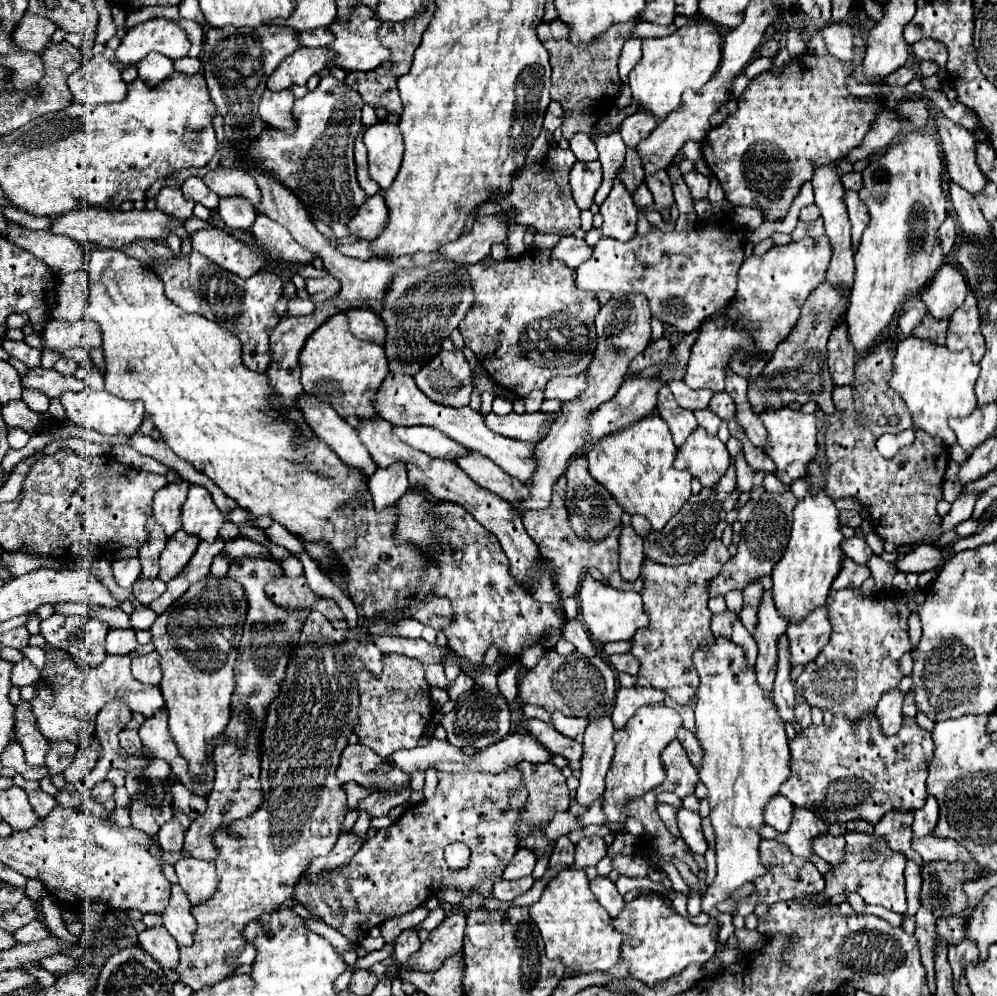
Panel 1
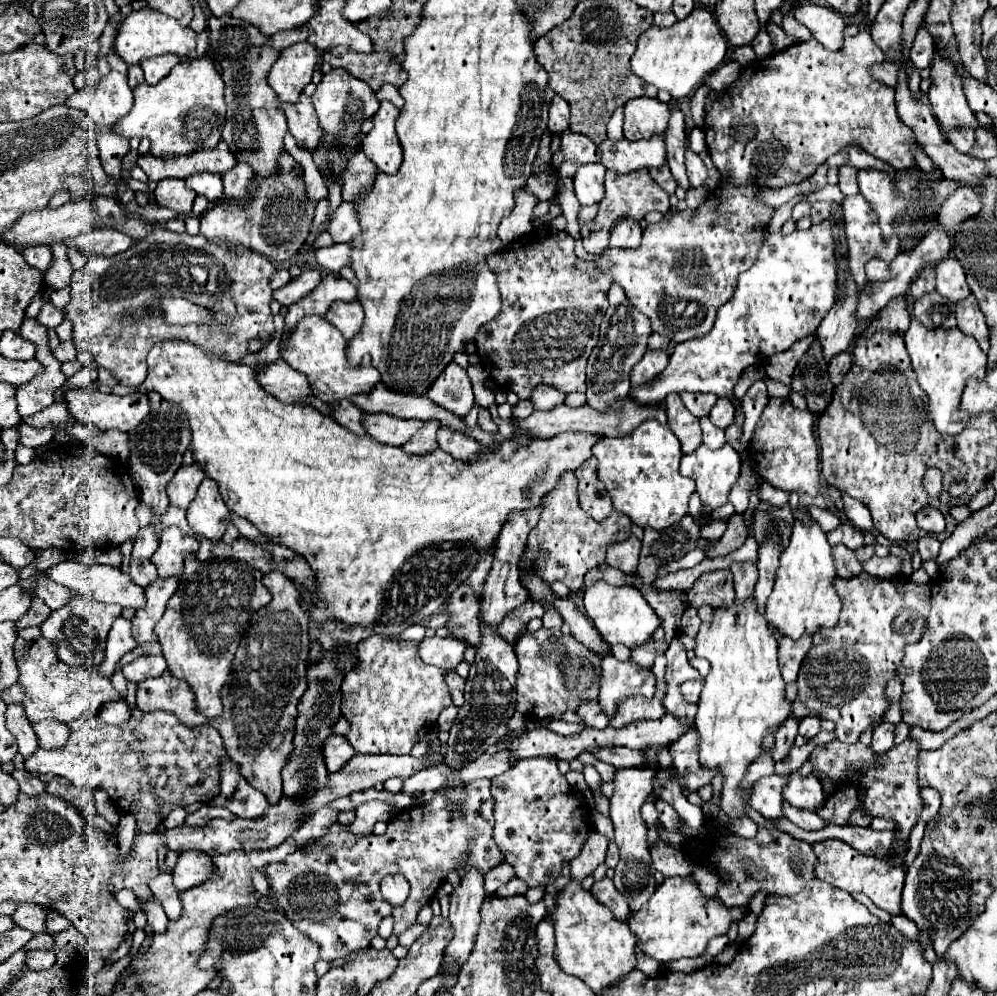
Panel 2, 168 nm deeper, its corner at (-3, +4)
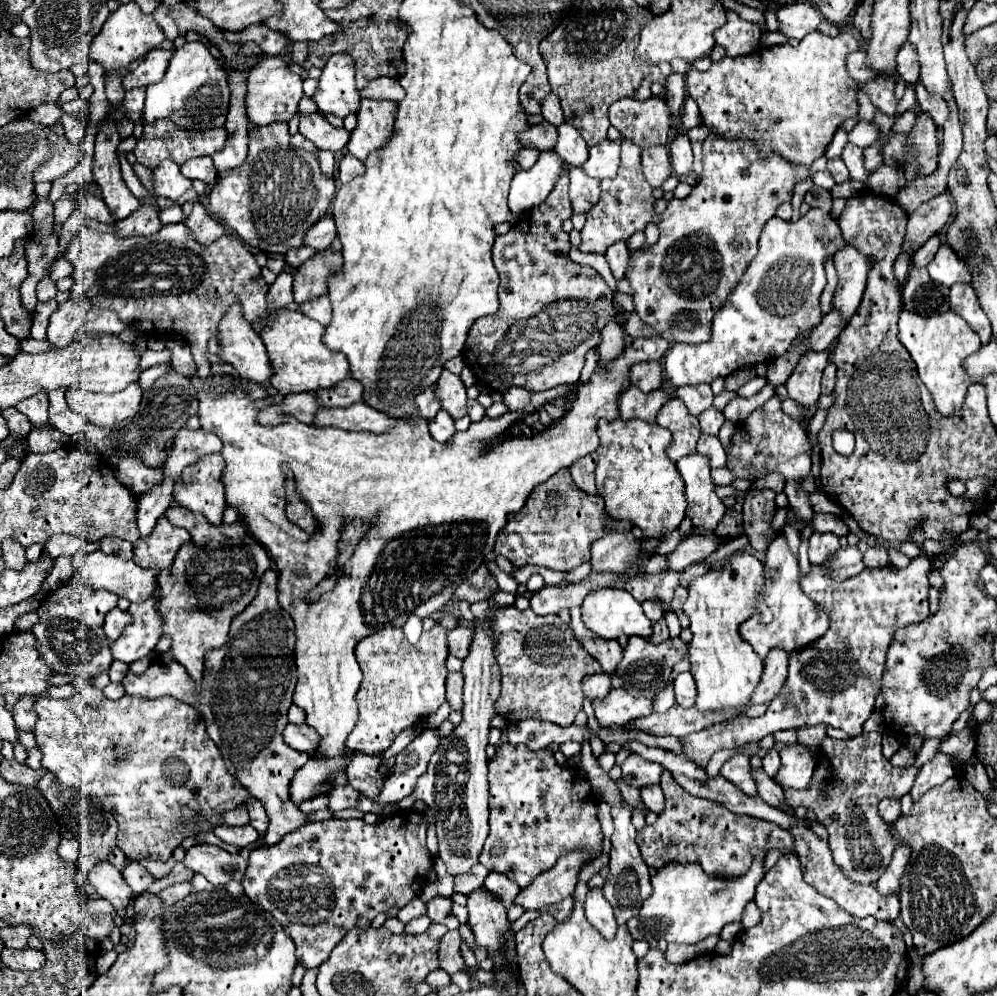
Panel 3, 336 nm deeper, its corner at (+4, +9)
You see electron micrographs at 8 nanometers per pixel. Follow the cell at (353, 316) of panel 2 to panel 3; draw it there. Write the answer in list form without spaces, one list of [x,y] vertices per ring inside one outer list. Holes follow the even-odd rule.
[[[326,294],[320,296],[320,298],[314,298],[314,300],[310,300],[310,302],[304,302],[304,304],[300,306],[300,310],[302,310],[308,318],[320,322],[322,326],[328,326],[328,324],[332,322],[332,304],[330,304],[330,298],[328,298]]]

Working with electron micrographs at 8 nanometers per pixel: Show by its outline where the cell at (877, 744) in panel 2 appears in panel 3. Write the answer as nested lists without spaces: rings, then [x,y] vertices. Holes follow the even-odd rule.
[[[971,706],[965,710],[953,724],[951,733],[942,738],[927,739],[916,753],[912,766],[896,768],[882,756],[882,734],[880,732],[862,732],[860,736],[848,740],[824,738],[822,742],[822,758],[814,770],[814,778],[808,790],[784,790],[788,806],[806,806],[812,810],[828,830],[828,842],[834,854],[834,862],[842,866],[842,870],[854,882],[876,882],[884,872],[892,858],[894,842],[890,836],[890,828],[878,816],[878,802],[882,798],[900,800],[910,792],[912,782],[926,762],[937,753],[939,745],[952,734],[962,731],[969,724]]]

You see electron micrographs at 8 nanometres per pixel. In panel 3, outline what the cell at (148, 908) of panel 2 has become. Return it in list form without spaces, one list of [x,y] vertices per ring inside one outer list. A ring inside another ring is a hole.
[[[110,862],[94,866],[88,874],[88,880],[114,908],[126,908],[134,898],[134,892],[128,882],[124,882],[122,872],[118,872]]]

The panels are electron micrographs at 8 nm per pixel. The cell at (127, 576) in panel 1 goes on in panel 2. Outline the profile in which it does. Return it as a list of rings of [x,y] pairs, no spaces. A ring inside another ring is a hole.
[[[149,525],[149,527],[143,527],[139,529],[137,533],[137,539],[133,543],[133,557],[151,557],[155,551],[157,551],[157,545],[159,545],[159,537],[155,533],[155,529]]]

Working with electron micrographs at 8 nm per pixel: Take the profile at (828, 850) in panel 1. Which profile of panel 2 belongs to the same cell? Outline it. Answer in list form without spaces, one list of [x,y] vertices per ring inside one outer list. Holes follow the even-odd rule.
[[[783,801],[783,817],[787,817],[791,823],[807,829],[807,831],[813,831],[813,829],[821,829],[823,825],[827,825],[817,813],[813,811],[807,811],[807,809],[799,809],[799,807],[793,807],[789,805],[787,801]]]

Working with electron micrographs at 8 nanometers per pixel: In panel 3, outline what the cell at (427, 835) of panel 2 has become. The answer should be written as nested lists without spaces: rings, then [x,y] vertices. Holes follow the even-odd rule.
[[[402,808],[378,820],[374,826],[364,820],[322,820],[304,824],[292,834],[286,834],[276,846],[254,848],[242,886],[252,902],[268,910],[284,926],[296,944],[298,962],[306,968],[318,968],[352,926],[370,926],[376,914],[388,908],[400,910],[412,898],[420,896],[434,866],[426,848],[426,832],[428,814]]]

